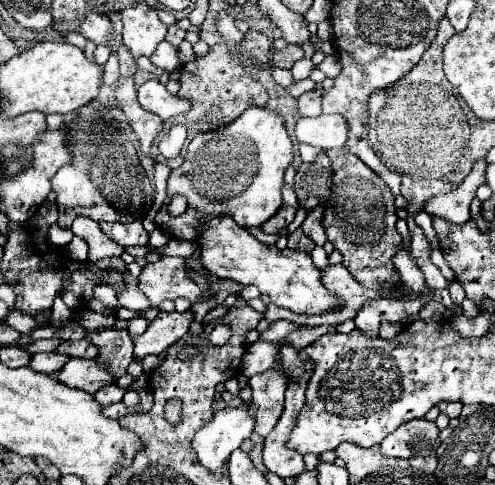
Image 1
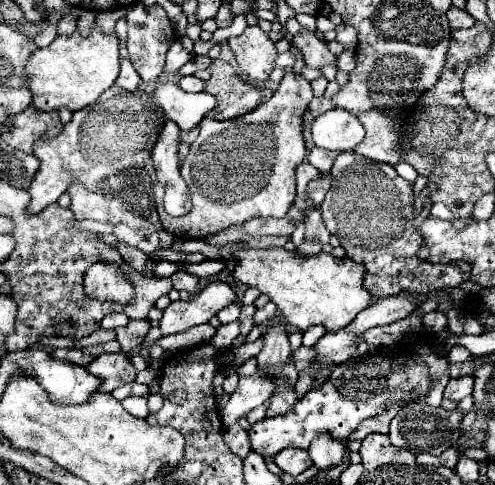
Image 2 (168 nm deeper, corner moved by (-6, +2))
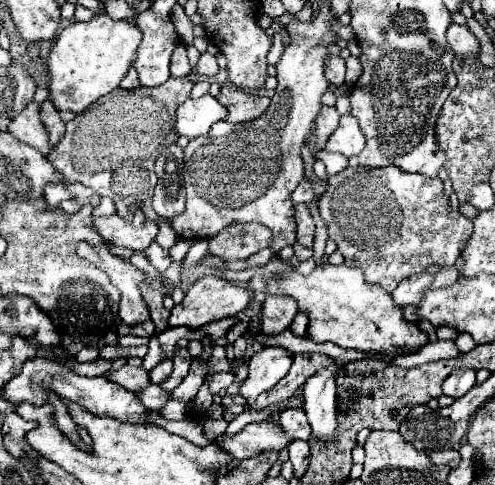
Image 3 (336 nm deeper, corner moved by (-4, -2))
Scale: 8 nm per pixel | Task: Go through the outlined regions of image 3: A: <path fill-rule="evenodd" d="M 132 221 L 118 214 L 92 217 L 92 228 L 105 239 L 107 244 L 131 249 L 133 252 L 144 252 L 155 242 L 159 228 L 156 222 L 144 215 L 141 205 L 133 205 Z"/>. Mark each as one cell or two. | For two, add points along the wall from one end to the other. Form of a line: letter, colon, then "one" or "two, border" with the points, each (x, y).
A: one

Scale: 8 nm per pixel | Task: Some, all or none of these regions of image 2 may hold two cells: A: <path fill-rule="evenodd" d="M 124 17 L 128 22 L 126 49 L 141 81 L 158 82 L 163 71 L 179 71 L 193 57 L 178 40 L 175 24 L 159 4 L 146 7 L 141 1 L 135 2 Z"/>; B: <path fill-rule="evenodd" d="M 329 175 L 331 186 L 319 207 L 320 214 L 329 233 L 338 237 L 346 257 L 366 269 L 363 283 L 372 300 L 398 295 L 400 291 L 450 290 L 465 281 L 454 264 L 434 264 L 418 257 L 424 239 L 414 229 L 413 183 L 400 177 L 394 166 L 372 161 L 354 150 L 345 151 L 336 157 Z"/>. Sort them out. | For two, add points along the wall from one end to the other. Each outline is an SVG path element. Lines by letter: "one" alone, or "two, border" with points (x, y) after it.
A: two, border (177, 38), (169, 46), (165, 55), (165, 70)
B: one

